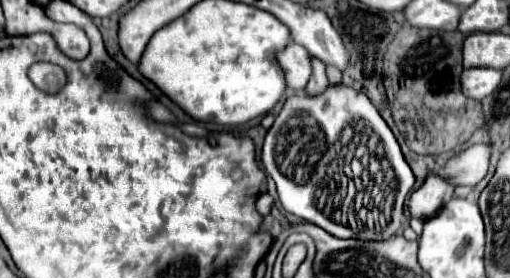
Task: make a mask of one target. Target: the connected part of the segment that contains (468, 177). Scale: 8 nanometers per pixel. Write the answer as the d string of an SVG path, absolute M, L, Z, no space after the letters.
M475 144L453 156L443 168L435 172L457 186L475 186L485 178L489 170L489 158L491 144Z

